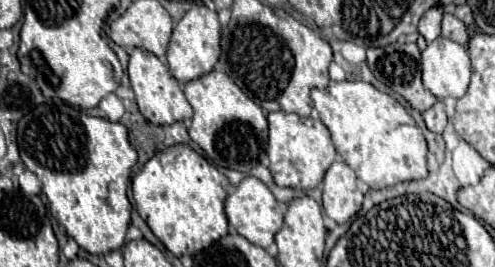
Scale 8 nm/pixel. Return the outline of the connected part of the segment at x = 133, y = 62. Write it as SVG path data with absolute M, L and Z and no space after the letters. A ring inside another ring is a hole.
M135 49L129 57L131 59L129 59L127 73L131 79L131 89L135 91L139 111L147 121L151 121L153 125L171 125L193 117L193 107L185 99L185 93L179 81L173 79L165 63L161 63L151 51L145 51L145 49Z

